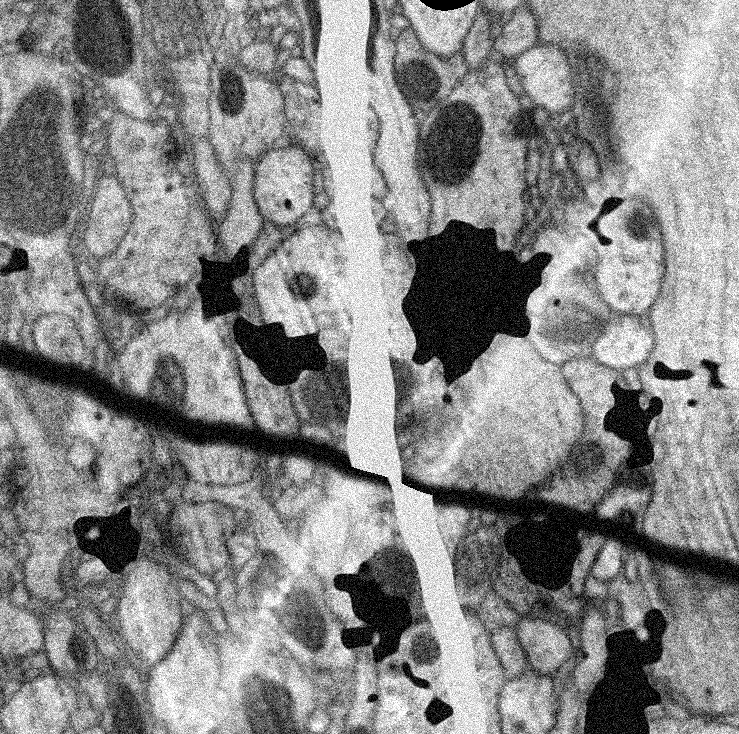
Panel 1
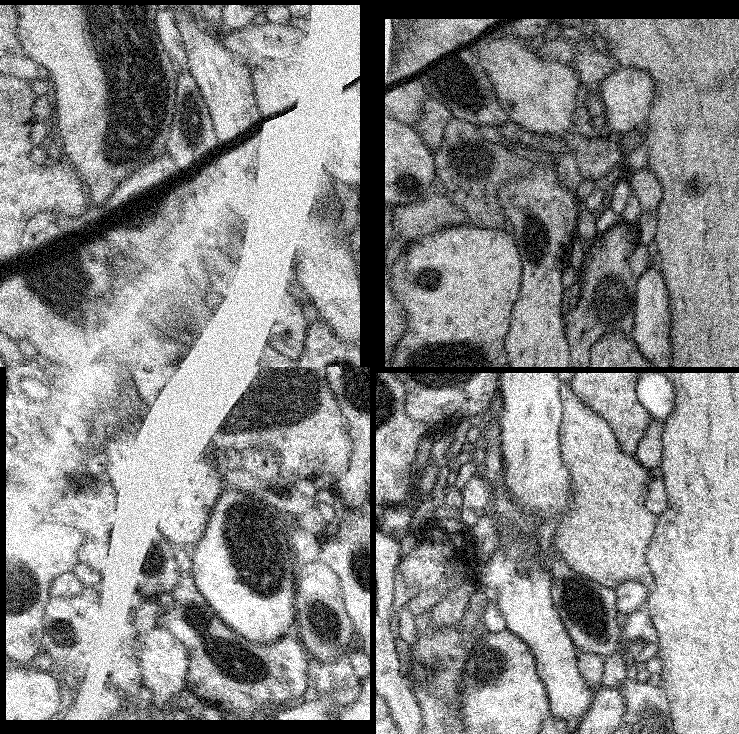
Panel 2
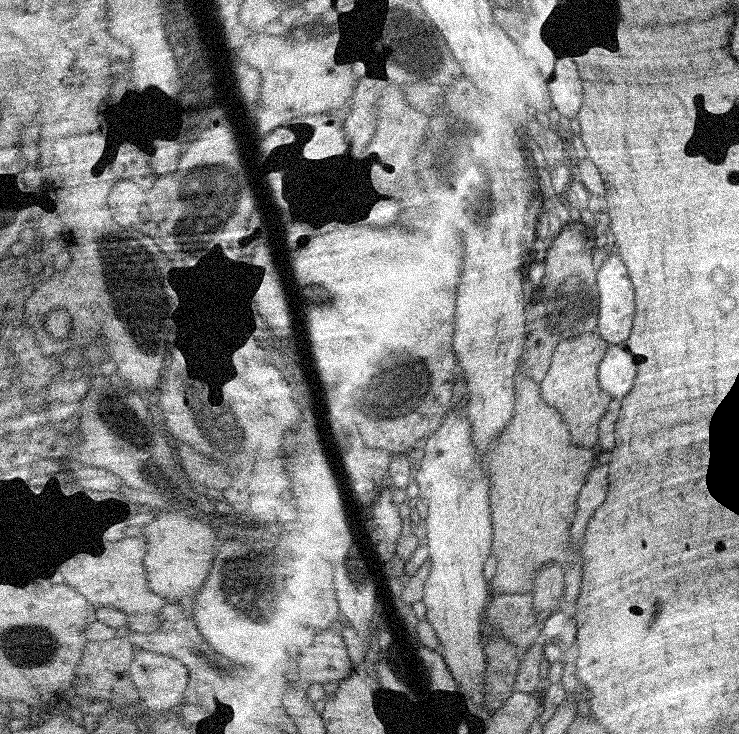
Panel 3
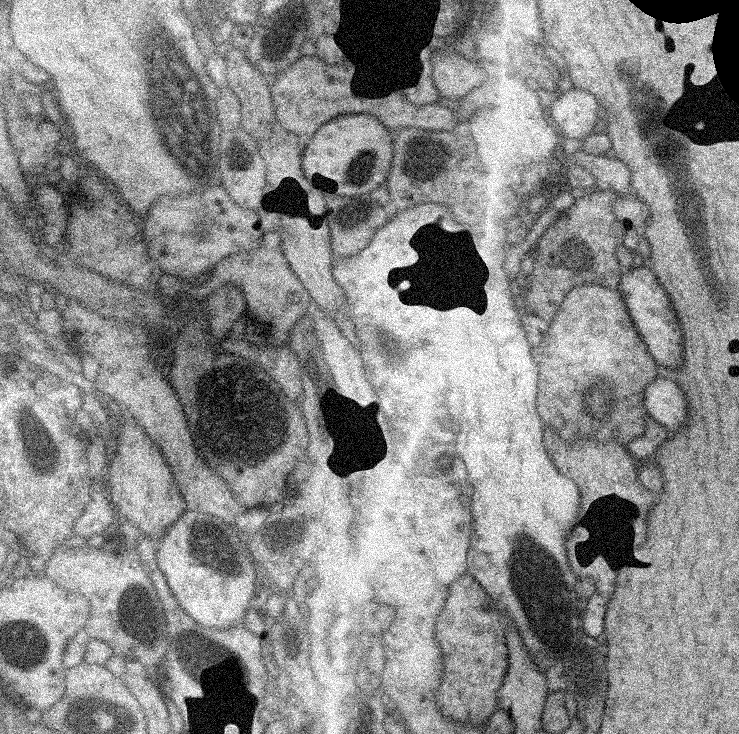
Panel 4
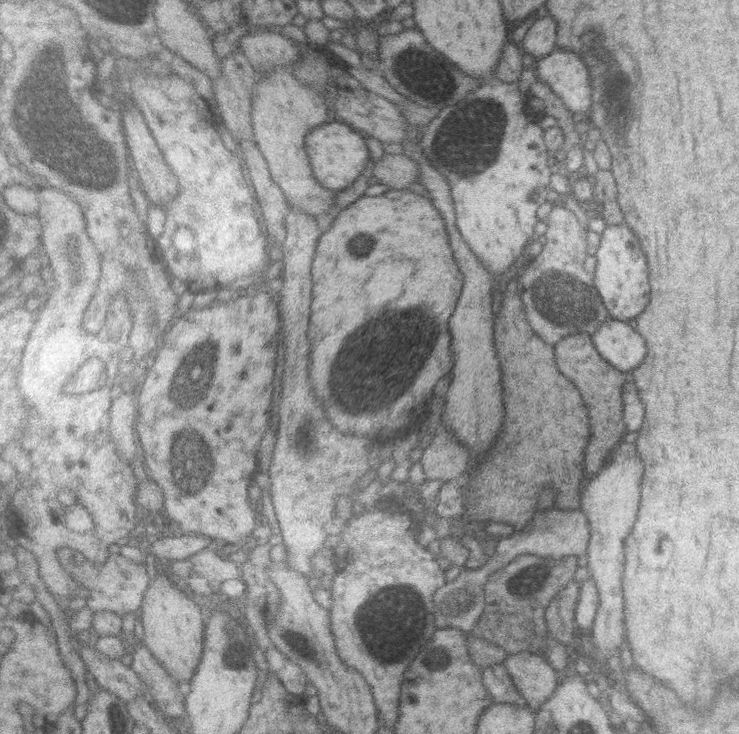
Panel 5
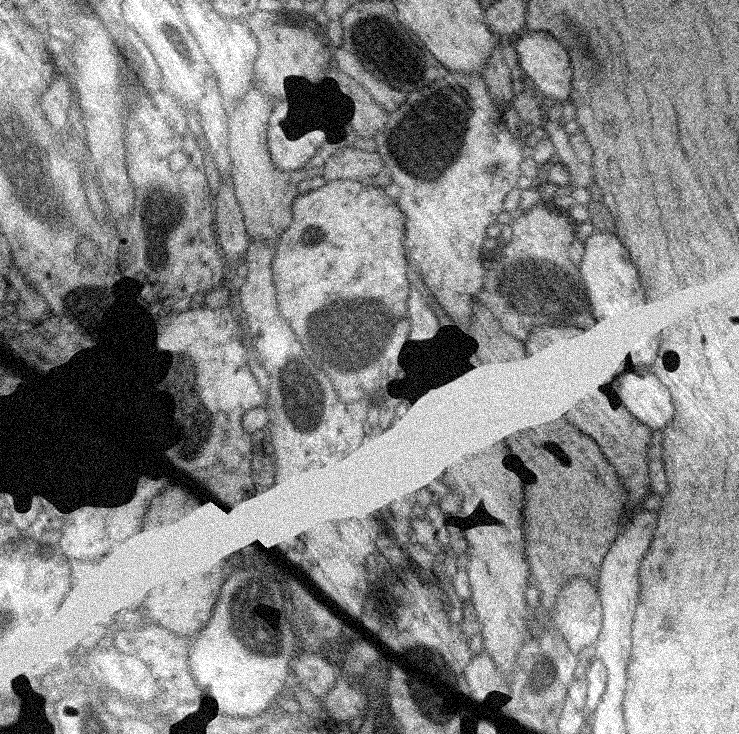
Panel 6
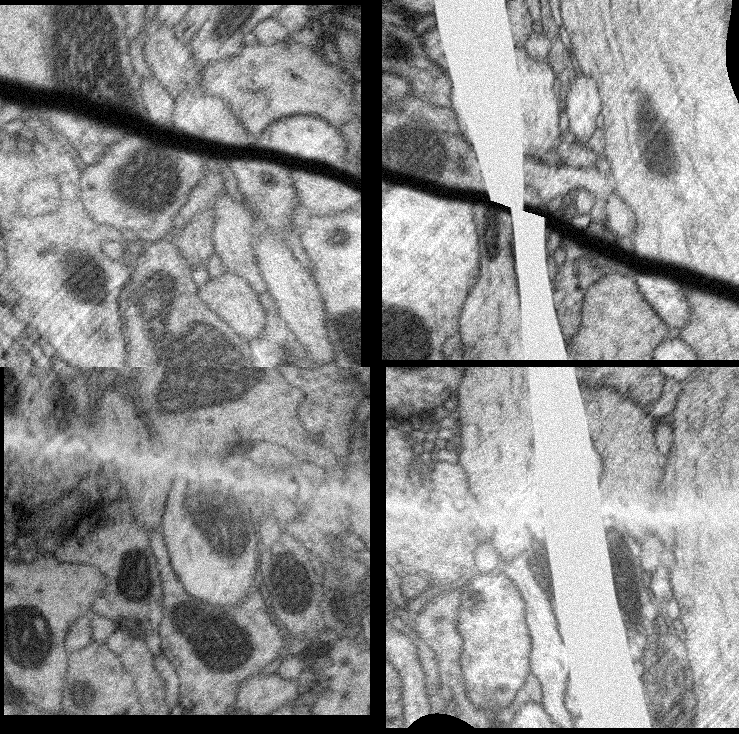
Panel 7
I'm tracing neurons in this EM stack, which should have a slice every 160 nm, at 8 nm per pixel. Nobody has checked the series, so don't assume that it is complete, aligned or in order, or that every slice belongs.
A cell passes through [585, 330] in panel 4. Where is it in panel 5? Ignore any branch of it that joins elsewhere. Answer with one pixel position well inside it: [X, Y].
[602, 385]

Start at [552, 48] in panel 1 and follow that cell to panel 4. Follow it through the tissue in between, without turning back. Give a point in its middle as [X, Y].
[577, 112]

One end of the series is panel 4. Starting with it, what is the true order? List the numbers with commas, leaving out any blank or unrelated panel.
4, 7, 2, 3, 6, 5, 1

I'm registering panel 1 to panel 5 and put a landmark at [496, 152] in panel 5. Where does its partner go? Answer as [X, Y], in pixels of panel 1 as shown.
[473, 180]

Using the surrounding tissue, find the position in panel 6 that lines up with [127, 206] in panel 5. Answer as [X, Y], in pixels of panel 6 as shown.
[95, 253]

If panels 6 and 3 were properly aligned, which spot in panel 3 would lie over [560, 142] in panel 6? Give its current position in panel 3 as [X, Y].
[572, 159]

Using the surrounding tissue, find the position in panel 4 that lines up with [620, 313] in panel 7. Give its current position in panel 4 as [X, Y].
[598, 335]

